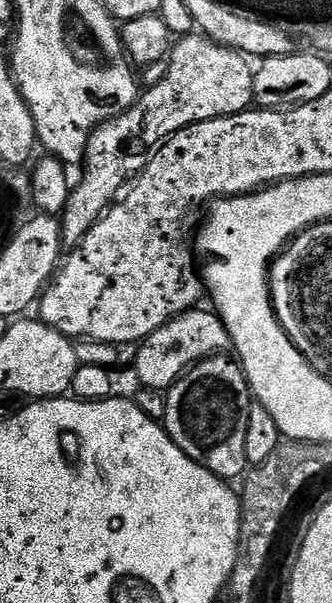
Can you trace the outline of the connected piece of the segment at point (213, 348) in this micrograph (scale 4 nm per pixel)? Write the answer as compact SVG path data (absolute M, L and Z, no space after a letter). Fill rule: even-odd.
M196 308L178 314L138 343L134 368L143 388L166 392L196 362L232 349L231 337L219 315L214 309L203 309Z

